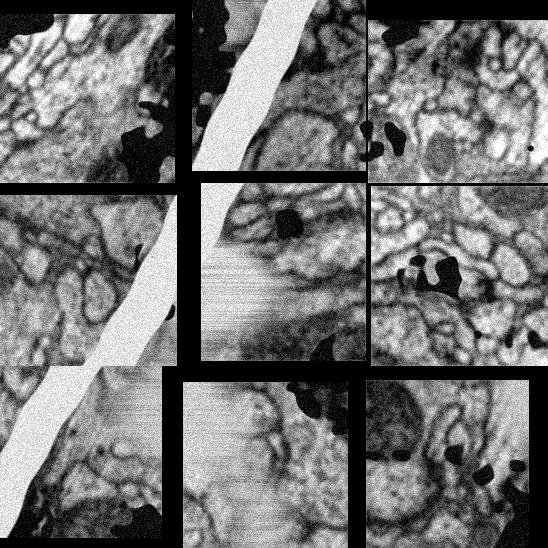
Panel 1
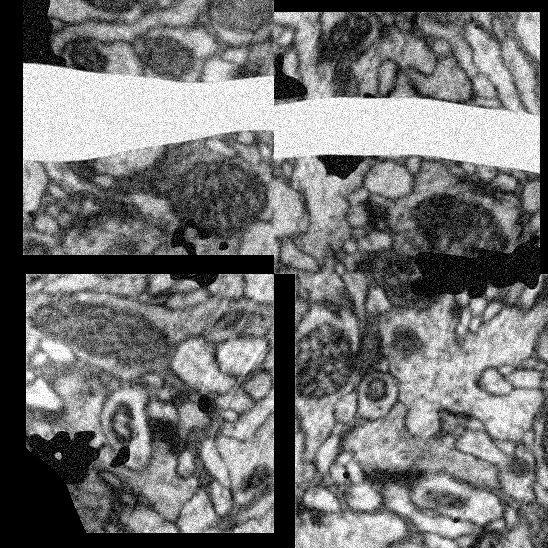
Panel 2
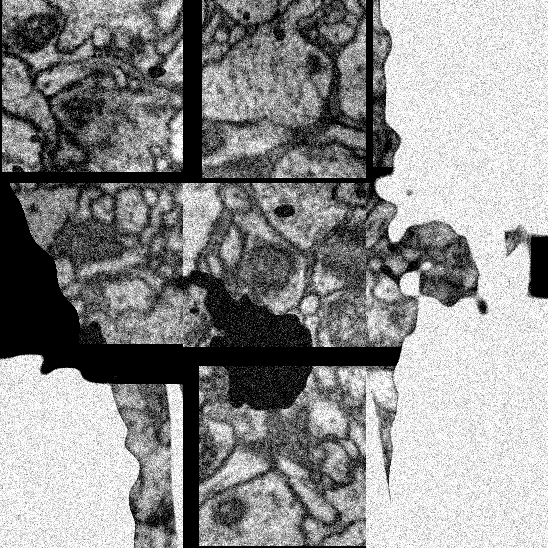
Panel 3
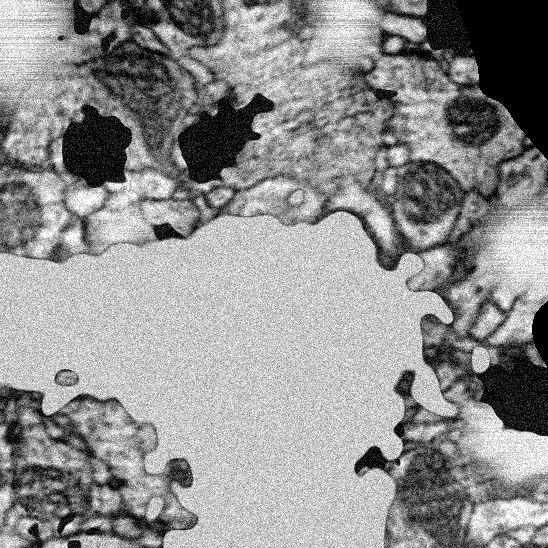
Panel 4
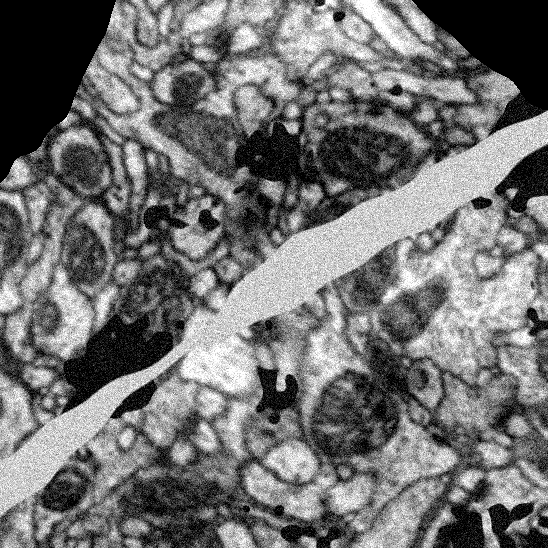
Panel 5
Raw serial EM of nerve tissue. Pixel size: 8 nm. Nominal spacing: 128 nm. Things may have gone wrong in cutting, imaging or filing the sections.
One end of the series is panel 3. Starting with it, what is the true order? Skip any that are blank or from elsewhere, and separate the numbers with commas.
3, 4, 1, 5, 2

